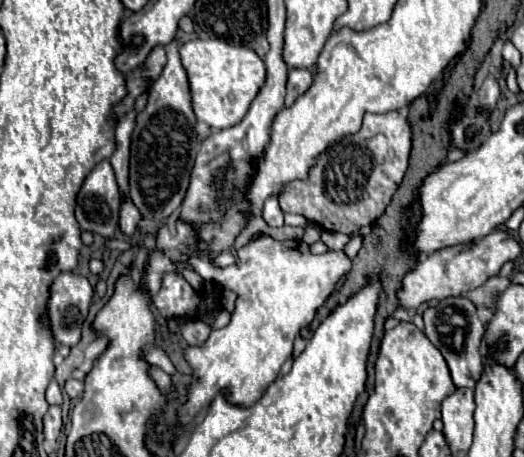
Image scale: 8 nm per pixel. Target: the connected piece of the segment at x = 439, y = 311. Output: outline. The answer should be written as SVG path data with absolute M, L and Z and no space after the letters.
M444 298L436 308L428 308L424 314L424 334L426 338L440 350L444 356L450 376L456 388L474 390L476 382L482 378L482 356L480 356L480 340L484 334L484 324L476 314L476 306L468 298Z

